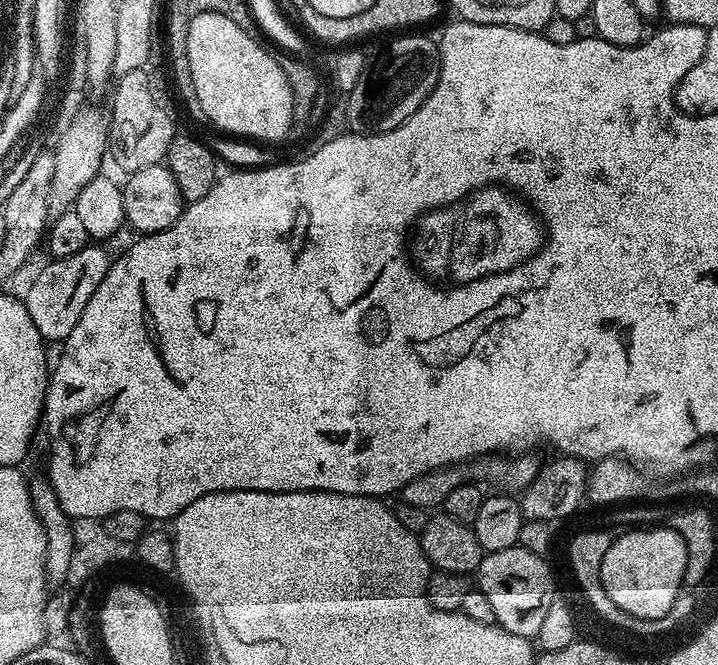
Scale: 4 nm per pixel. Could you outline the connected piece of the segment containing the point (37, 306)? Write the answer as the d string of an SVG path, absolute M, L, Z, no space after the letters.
M89 246L78 250L78 254L74 254L70 258L49 259L47 261L49 264L33 278L28 293L23 293L22 299L30 314L30 322L34 322L38 334L44 341L52 342L52 340L56 340L56 342L62 342L70 334L70 330L74 330L74 326L78 326L78 318L82 318L82 310L86 310L86 302L90 302L94 290L98 290L98 286L102 286L102 278L106 278L108 273L110 256L107 256L100 248L103 247Z

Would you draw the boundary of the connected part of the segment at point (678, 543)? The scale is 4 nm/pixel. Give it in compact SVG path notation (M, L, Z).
M640 526L635 530L621 532L624 533L613 539L610 550L606 550L600 563L602 586L606 594L610 594L610 602L614 602L616 608L626 610L626 614L643 620L662 618L682 592L687 564L687 548L683 544L683 539L669 526Z

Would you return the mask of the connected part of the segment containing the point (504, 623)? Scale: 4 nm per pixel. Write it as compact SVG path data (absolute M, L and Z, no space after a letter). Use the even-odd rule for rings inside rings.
M519 546L489 552L480 560L480 566L476 569L475 579L480 579L478 588L482 594L486 594L487 600L494 610L494 618L501 628L510 630L510 634L518 634L534 638L538 634L538 629L542 627L542 621L546 618L546 610L550 610L553 600L557 599L556 580L552 577L552 568L549 561L538 554L530 554L530 550Z

